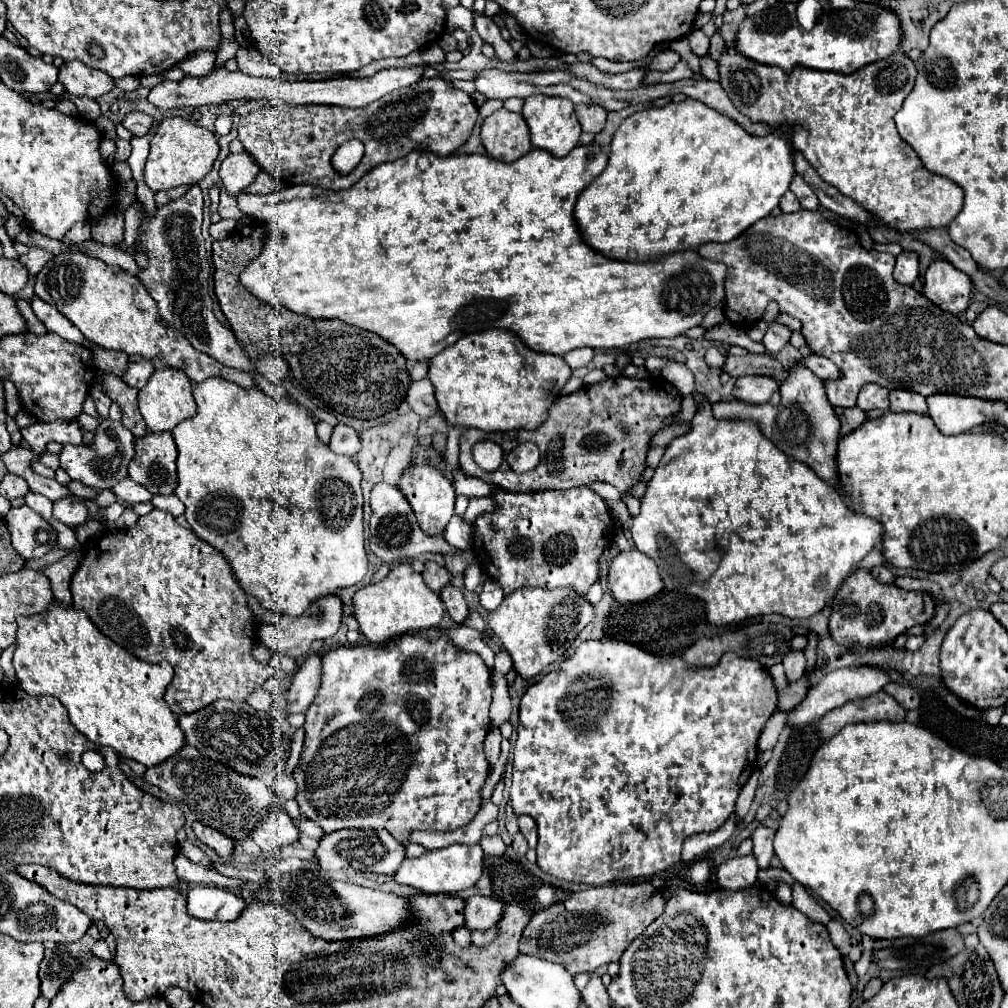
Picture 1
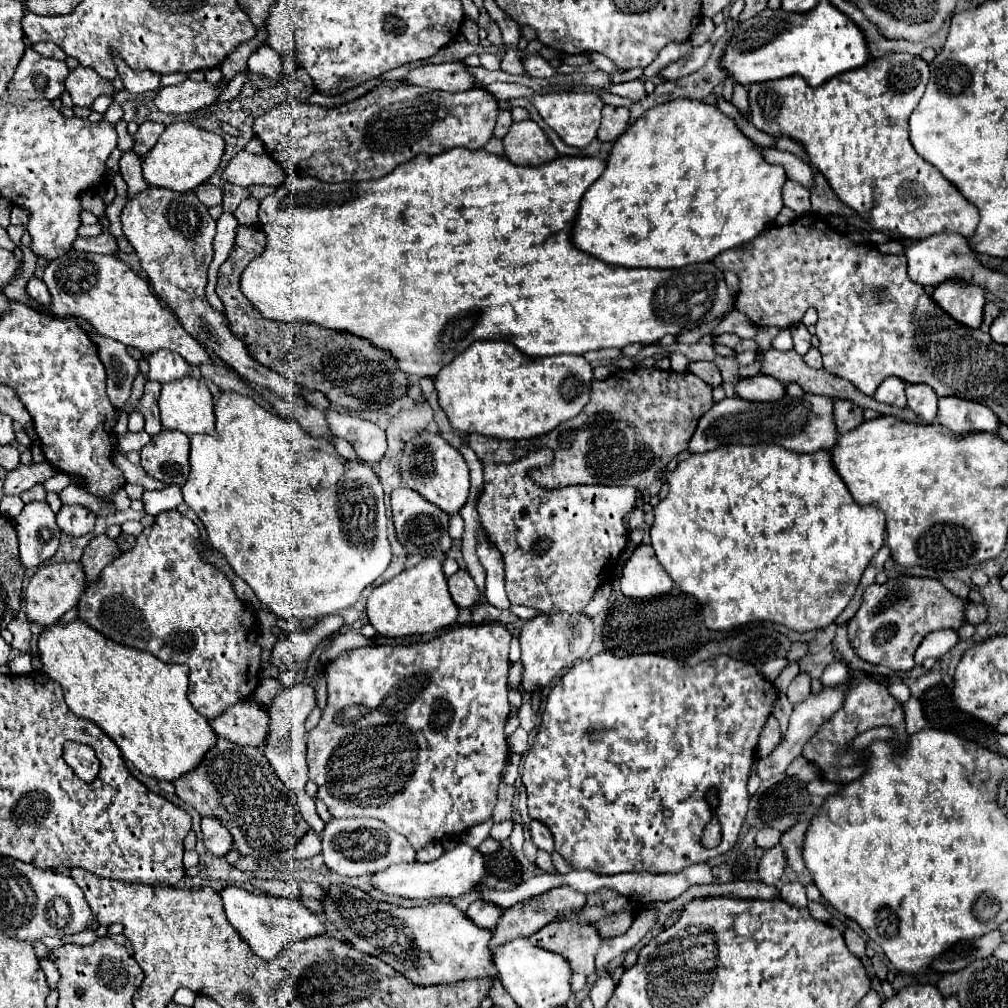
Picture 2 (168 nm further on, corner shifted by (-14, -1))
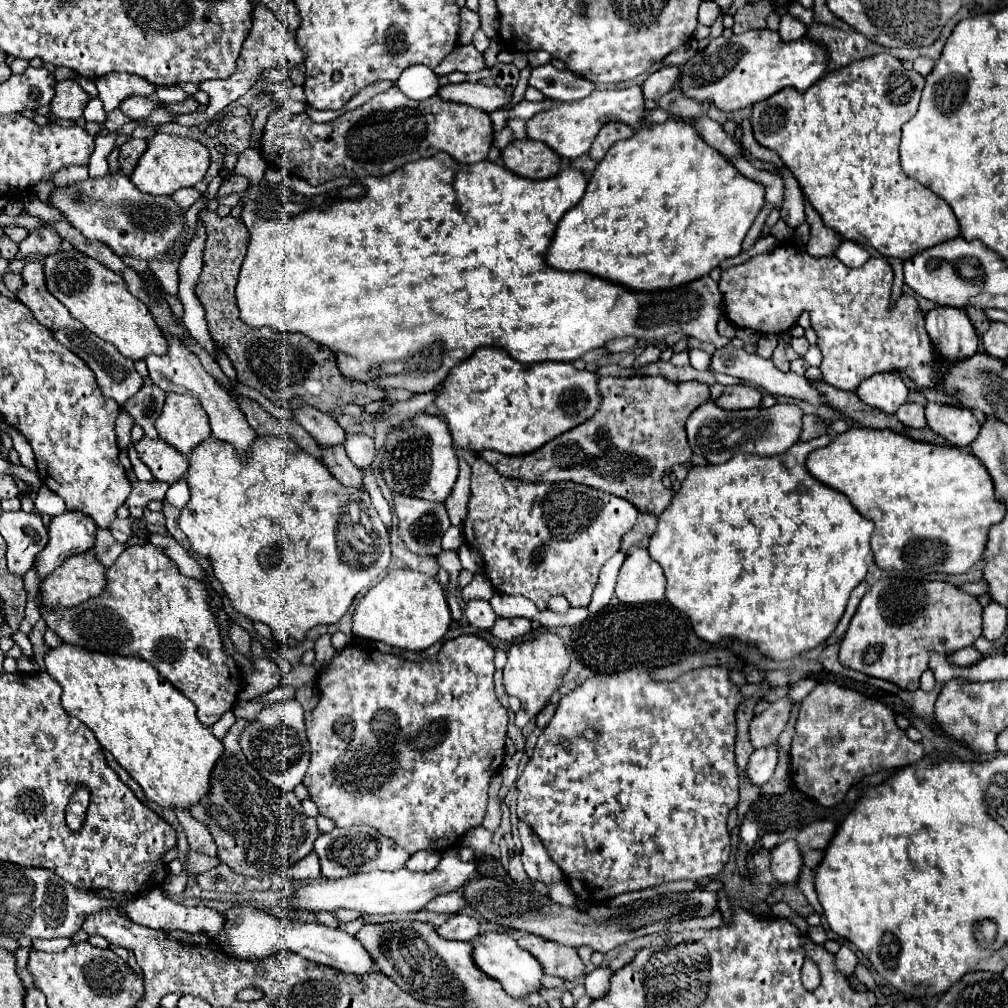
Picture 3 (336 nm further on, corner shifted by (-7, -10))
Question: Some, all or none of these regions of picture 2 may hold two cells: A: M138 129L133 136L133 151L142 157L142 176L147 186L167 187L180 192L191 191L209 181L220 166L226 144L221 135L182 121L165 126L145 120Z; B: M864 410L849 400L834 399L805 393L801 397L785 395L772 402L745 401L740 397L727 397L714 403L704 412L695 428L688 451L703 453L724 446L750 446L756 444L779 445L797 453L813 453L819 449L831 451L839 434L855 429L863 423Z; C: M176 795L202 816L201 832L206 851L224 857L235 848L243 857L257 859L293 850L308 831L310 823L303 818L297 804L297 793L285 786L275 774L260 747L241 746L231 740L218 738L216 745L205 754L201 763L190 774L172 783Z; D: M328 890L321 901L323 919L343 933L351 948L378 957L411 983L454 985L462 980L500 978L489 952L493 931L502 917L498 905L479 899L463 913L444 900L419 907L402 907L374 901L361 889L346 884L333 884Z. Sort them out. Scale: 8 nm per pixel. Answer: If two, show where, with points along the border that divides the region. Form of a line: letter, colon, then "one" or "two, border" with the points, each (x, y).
A: two, border (166, 126), (155, 142), (143, 158)
B: two, border (833, 400), (832, 417), (838, 434)
C: two, border (202, 817), (214, 816), (230, 835), (233, 847)
D: two, border (463, 914), (477, 926), (489, 928), (492, 931)

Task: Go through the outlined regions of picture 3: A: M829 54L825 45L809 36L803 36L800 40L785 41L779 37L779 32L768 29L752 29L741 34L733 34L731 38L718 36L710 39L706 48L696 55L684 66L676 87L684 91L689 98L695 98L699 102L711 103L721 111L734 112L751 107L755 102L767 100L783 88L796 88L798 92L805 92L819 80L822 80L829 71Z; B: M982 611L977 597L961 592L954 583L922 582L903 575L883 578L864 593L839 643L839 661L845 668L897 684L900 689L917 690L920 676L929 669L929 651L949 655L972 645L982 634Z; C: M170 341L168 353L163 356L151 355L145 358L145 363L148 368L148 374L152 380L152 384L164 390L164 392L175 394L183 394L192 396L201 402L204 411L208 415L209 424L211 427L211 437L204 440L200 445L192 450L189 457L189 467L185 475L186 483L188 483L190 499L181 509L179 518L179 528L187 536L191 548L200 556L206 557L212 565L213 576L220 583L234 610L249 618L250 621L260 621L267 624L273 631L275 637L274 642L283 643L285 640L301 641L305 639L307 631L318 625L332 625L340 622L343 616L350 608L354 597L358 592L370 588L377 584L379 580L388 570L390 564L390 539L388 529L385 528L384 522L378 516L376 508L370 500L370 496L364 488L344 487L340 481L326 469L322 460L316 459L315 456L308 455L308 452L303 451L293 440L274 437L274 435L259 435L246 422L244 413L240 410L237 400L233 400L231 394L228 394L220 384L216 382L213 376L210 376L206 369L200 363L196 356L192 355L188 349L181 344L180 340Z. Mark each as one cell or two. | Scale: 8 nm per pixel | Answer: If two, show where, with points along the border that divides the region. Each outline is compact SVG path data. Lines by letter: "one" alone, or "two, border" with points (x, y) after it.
A: one
B: one
C: two, border (257, 433), (250, 447), (242, 454), (231, 444), (211, 437)

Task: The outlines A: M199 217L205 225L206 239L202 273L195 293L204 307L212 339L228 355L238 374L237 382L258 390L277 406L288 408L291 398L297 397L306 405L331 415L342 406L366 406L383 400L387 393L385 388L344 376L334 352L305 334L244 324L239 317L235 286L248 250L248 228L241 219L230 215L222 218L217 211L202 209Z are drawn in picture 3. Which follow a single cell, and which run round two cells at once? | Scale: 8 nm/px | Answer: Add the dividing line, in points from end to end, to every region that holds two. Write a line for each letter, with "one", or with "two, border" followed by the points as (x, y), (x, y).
A: one

